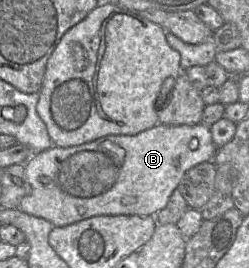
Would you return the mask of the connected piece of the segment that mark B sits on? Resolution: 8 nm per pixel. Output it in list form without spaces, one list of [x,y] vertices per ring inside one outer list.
[[[158,123],[152,128],[141,131],[136,135],[107,135],[96,140],[72,147],[58,147],[53,145],[51,148],[33,153],[25,162],[25,174],[31,186],[31,193],[24,196],[20,201],[18,210],[49,221],[55,226],[66,226],[74,222],[98,215],[155,215],[168,203],[169,197],[177,188],[185,172],[191,167],[204,161],[212,161],[216,154],[217,147],[212,140],[210,127],[198,123],[195,125],[164,125]]]

